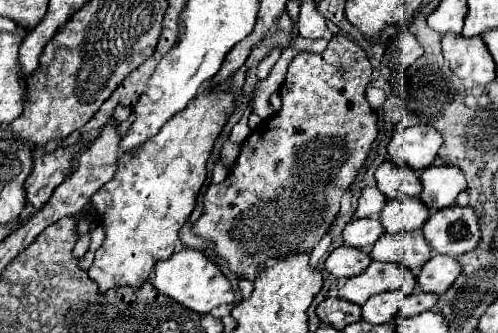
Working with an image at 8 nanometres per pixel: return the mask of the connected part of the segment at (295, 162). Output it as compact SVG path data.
M337 33L333 35L333 39L329 41L327 49L323 53L299 53L291 63L289 63L289 69L287 69L287 77L279 89L279 97L281 97L281 111L267 117L265 121L261 121L261 125L251 131L251 135L243 141L243 147L241 147L241 155L237 159L237 163L231 167L227 179L221 183L221 185L209 185L207 191L205 191L205 197L203 197L203 215L193 223L193 233L201 239L205 239L207 243L211 243L211 253L217 257L217 259L223 259L225 261L225 267L237 275L239 279L247 279L247 281L255 281L259 271L263 267L269 267L271 261L275 259L283 259L287 255L295 255L295 253L309 253L317 247L317 243L323 239L323 235L329 231L333 219L337 217L339 213L339 201L345 193L345 189L355 181L359 169L365 165L365 159L369 155L369 149L377 137L377 113L371 109L371 105L367 103L365 99L365 87L367 83L371 81L371 73L373 73L373 67L369 63L369 57L365 53L363 47L359 47L357 43L349 41L345 35Z

